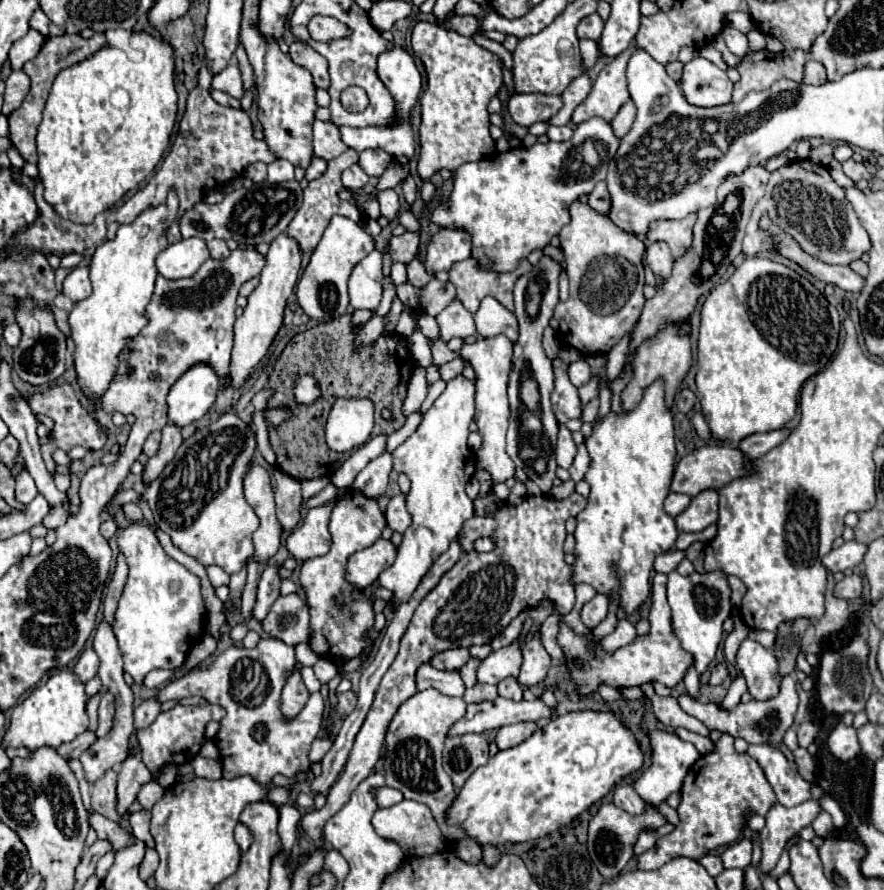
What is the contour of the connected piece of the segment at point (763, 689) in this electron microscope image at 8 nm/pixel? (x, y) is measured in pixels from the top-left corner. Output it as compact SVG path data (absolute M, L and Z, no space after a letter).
M744 639L738 649L736 663L742 669L752 699L766 701L768 697L776 697L782 677L778 675L778 661L772 651L752 639Z

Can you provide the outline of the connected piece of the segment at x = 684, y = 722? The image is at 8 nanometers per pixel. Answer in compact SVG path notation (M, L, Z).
M642 685L642 691L644 691L644 695L652 701L654 715L656 715L656 719L658 719L662 725L668 725L668 727L680 725L680 727L684 727L684 729L688 729L688 731L694 731L694 733L698 733L698 735L708 737L708 729L702 727L702 723L700 723L696 717L686 715L686 713L680 709L676 697L670 697L670 695L668 695L668 697L660 697L660 695L654 693L652 685Z

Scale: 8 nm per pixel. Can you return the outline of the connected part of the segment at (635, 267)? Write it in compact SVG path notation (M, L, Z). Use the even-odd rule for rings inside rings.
M586 203L570 205L570 223L560 231L560 249L566 257L570 295L554 309L560 323L560 343L578 349L584 357L606 355L638 321L644 307L644 243L616 227L608 217L596 213Z

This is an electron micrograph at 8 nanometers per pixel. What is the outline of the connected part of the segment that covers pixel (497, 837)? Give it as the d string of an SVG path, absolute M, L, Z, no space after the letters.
M572 711L538 729L524 743L498 751L490 761L478 767L458 791L452 807L448 809L448 825L460 825L464 833L478 845L504 845L526 843L558 831L558 823L572 823L592 803L600 801L608 791L626 775L642 767L642 751L634 735L622 725L618 715L602 711Z

